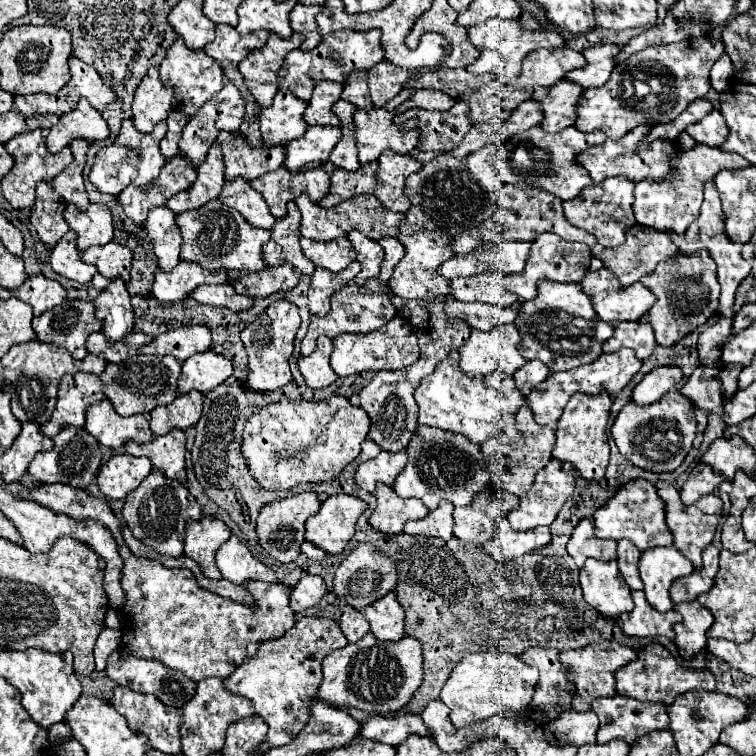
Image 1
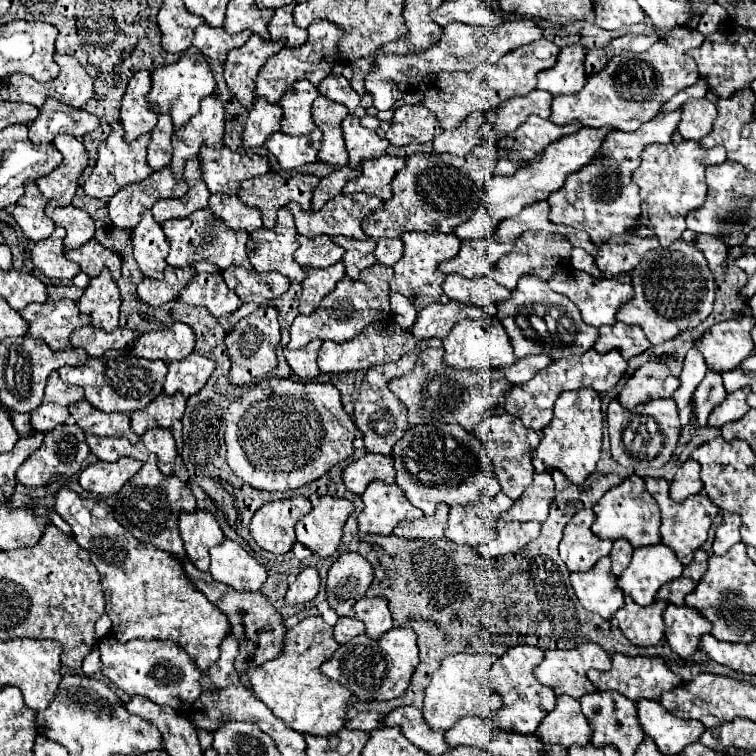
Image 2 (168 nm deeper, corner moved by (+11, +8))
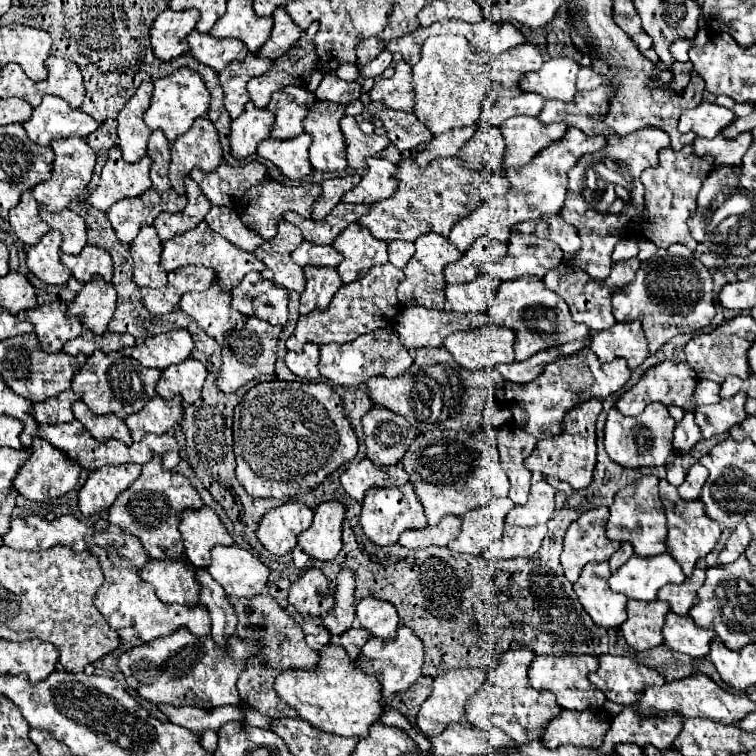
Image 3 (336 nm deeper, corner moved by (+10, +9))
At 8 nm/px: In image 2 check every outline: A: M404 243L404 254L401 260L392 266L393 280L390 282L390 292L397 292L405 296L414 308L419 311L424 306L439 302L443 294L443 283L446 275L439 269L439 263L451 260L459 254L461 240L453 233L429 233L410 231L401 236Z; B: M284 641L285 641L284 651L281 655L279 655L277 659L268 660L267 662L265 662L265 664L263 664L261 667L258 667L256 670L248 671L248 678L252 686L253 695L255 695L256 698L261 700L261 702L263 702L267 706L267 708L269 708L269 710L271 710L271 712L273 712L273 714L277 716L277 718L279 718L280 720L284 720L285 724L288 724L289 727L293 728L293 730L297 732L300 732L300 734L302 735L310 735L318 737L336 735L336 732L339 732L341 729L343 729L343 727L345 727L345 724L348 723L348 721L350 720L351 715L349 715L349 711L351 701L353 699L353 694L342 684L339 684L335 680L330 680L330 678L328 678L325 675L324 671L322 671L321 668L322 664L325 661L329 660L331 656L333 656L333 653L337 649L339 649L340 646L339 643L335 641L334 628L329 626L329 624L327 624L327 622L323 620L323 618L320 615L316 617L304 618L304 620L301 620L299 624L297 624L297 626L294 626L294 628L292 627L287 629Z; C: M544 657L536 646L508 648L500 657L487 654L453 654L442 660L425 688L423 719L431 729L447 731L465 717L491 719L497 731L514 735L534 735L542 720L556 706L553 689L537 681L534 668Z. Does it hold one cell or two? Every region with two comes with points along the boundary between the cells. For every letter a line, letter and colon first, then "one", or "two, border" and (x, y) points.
A: one
B: one
C: two, border (498, 657), (490, 666), (487, 684), (499, 696), (501, 704), (490, 715), (490, 718)

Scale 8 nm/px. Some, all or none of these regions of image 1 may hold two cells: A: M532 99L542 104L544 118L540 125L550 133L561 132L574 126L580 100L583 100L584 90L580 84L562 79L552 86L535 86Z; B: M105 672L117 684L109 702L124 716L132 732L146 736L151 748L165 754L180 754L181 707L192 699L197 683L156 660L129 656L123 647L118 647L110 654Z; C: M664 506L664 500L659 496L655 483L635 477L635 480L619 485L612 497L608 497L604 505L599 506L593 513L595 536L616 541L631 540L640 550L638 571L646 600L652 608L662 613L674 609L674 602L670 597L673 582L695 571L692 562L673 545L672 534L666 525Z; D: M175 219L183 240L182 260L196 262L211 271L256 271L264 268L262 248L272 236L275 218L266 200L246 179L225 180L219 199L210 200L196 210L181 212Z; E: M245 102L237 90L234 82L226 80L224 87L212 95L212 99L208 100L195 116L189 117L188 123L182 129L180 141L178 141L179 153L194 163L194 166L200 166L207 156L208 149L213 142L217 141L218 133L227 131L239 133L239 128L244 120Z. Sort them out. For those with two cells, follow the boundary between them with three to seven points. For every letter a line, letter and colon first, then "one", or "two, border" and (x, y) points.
A: one
B: two, border (117, 685), (124, 685), (136, 691), (152, 694), (161, 702), (180, 709)
C: two, border (673, 545), (650, 547), (641, 553)
D: two, border (218, 199), (230, 207), (234, 207), (253, 225), (270, 229)
E: one

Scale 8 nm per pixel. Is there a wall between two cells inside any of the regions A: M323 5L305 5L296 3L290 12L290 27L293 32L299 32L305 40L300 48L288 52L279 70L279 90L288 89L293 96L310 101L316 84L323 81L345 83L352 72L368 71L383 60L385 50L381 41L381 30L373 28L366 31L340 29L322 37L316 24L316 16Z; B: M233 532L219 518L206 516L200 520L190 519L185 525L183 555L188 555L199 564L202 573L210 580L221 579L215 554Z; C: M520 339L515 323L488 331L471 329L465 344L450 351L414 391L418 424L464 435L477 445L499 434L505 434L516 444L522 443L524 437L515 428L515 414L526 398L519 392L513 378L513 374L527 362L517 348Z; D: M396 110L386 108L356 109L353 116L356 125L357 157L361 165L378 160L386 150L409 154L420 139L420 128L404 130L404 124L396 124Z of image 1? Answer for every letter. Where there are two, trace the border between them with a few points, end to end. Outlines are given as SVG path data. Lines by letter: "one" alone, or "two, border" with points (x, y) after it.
A: two, border (323, 37), (311, 49), (303, 50), (299, 48)
B: one
C: two, border (457, 349), (459, 367), (472, 377), (480, 377), (497, 370), (512, 375)
D: one

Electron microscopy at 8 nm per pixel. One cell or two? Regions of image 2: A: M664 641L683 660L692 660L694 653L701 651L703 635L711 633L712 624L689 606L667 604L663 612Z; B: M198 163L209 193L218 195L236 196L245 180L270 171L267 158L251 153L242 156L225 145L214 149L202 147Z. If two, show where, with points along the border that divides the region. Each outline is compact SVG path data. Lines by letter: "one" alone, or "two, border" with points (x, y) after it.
A: one
B: one

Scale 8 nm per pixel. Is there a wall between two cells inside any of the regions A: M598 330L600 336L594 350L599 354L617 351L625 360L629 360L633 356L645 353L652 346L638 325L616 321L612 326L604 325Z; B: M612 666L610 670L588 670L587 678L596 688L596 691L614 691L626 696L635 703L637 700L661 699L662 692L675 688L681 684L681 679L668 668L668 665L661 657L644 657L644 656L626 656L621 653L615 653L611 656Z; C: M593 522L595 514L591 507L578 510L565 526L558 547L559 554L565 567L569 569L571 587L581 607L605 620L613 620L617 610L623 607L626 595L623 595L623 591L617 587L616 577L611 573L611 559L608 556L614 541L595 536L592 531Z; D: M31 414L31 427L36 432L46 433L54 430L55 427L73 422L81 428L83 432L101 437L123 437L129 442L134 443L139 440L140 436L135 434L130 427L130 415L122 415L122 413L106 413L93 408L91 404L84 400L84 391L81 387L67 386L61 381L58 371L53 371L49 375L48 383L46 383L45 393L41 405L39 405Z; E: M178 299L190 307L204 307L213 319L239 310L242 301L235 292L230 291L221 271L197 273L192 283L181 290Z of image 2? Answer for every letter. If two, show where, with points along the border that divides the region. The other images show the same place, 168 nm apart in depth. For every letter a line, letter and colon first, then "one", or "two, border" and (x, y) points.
A: one
B: one
C: two, border (607, 557), (601, 557), (585, 571), (572, 571), (570, 573)
D: two, border (83, 400), (74, 401), (67, 408), (71, 421)
E: one

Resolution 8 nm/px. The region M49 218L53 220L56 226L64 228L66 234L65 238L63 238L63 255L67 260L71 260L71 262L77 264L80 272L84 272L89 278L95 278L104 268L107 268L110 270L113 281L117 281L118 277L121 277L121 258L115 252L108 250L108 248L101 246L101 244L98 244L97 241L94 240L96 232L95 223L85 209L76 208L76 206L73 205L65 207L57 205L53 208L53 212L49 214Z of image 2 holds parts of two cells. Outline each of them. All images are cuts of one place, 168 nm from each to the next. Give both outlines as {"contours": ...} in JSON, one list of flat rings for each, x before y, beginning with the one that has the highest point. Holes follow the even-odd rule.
{"contours":[[[57,205,49,214,49,218,66,232,63,238,64,249,78,249,88,240,94,239,95,223,85,209,73,205,65,207]],[[88,240,78,249,64,249,63,255,78,265,80,272,89,278,95,278,104,268,110,270,111,278,117,281,121,277,122,260,115,252,98,244,96,240]]]}

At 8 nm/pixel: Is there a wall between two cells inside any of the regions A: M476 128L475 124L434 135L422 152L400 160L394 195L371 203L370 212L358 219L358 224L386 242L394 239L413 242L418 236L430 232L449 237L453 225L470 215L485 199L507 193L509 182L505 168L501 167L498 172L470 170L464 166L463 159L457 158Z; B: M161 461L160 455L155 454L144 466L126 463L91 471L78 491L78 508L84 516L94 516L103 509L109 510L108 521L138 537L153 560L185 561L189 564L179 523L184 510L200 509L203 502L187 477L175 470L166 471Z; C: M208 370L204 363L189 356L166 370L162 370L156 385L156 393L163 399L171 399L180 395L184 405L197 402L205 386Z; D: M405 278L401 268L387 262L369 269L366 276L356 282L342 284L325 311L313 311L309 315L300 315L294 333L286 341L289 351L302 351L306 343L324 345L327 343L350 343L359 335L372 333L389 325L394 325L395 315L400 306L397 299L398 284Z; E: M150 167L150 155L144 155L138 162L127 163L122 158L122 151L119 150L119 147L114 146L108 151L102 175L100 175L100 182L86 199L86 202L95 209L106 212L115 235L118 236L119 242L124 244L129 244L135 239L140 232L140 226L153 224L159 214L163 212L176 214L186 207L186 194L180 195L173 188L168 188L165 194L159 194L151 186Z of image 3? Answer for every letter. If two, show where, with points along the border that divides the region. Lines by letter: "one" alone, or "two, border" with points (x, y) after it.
A: two, border (414, 156), (415, 162), (423, 167), (438, 156), (456, 156)
B: two, border (142, 466), (139, 475), (113, 501), (109, 509)
C: one
D: one
E: two, border (150, 185), (137, 197), (120, 198), (105, 211)

